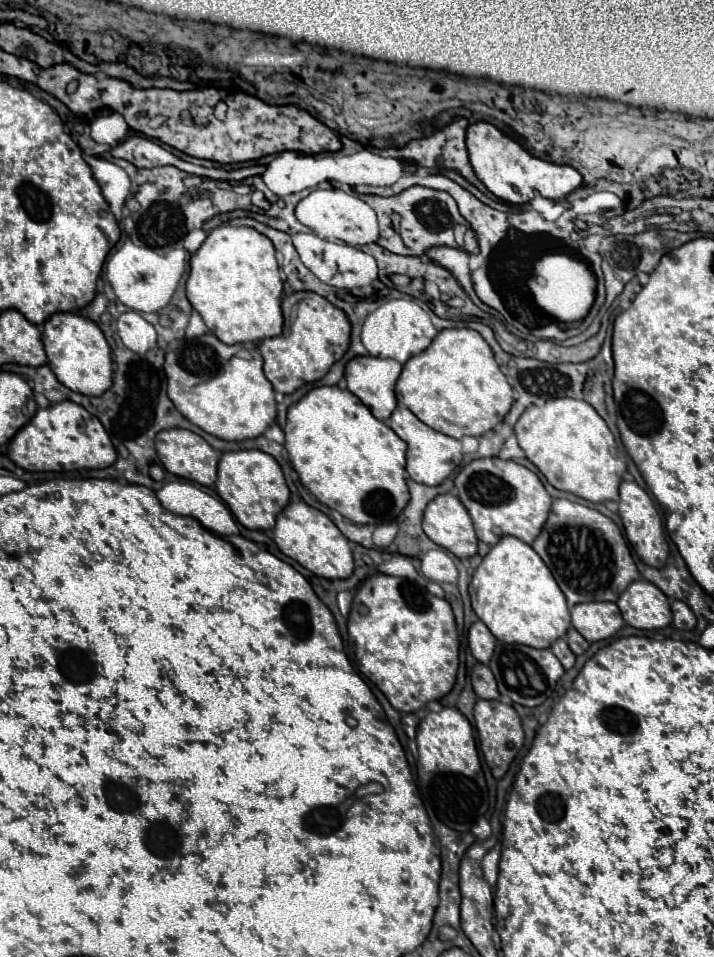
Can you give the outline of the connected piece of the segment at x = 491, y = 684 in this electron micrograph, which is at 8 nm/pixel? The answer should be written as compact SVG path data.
M476 664L472 668L472 686L474 686L474 692L478 694L478 698L484 698L484 700L498 700L498 686L496 686L496 680L494 680L494 674L490 672L490 668L486 664Z

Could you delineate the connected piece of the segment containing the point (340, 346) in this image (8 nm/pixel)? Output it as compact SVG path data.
M292 292L282 298L284 330L280 336L260 342L264 374L276 392L290 394L302 384L320 380L350 346L350 320L344 310L314 292Z

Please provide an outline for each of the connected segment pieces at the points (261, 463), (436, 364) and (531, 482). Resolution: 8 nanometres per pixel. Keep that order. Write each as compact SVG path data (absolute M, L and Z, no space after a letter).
M238 450L224 452L218 462L216 492L226 502L234 518L250 530L270 530L276 524L278 512L290 502L290 490L286 486L280 464L262 450Z
M470 328L440 330L430 348L412 356L396 382L396 398L426 426L452 438L482 436L508 414L512 386L494 360L486 340Z
M500 458L472 460L458 472L454 486L458 498L470 512L478 540L490 546L494 546L506 534L516 536L526 544L532 544L538 532L542 530L552 506L552 496L546 492L540 478L526 466L516 464L514 460Z

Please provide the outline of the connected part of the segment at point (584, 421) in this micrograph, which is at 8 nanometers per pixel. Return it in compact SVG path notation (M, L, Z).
M560 396L544 406L530 406L514 426L526 458L560 490L572 492L588 502L618 500L618 486L626 472L626 456L600 414L584 400Z

